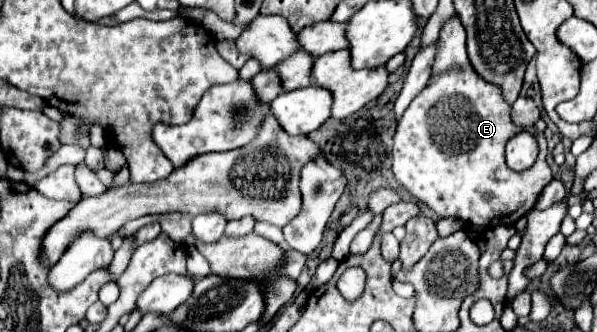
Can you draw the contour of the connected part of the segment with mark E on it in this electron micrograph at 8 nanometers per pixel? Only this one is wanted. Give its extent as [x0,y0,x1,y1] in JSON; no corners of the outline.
[393,16,553,226]

